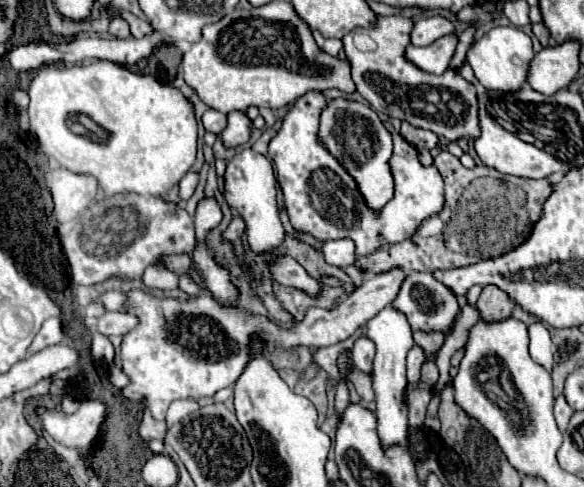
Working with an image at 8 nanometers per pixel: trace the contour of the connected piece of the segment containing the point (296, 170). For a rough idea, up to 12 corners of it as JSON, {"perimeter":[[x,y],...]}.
{"perimeter":[[303,94],[269,144],[291,226],[357,256],[443,210],[443,178],[389,122],[395,192],[379,212],[319,138]]}

